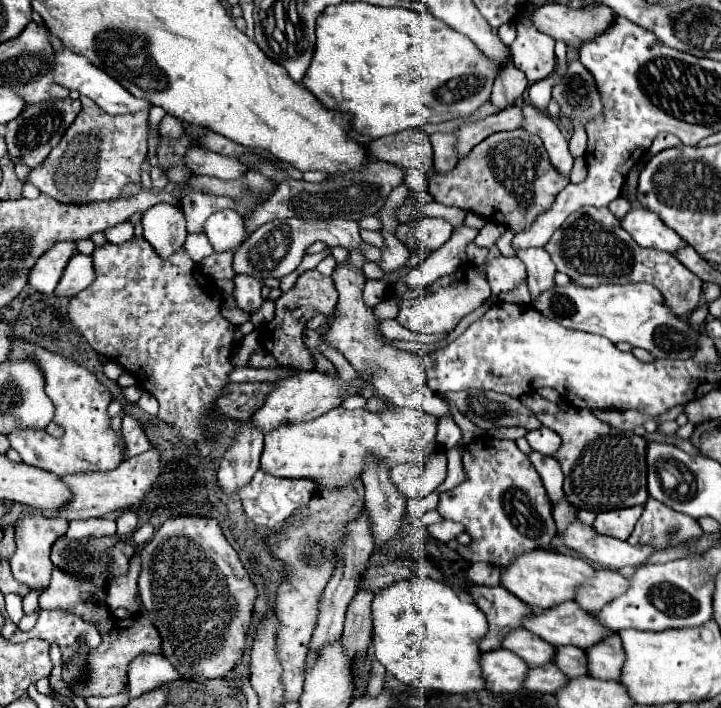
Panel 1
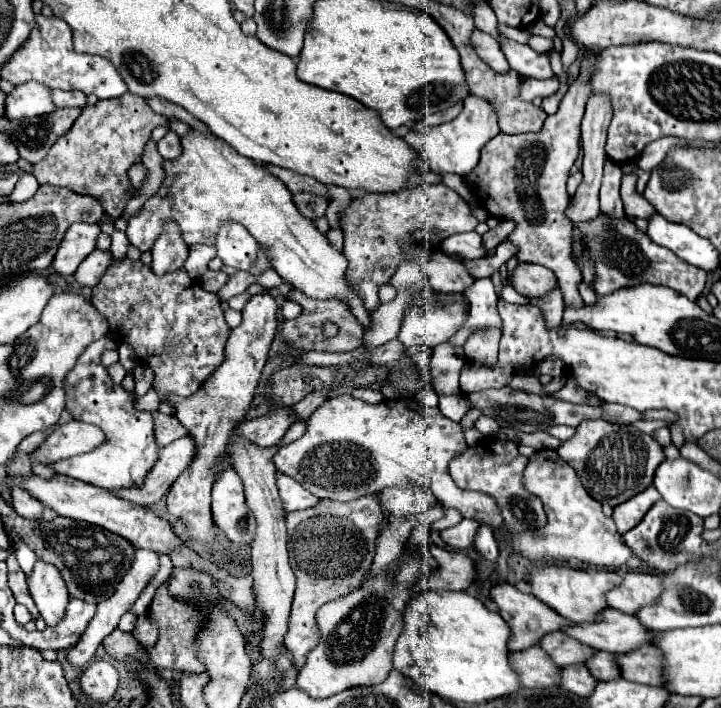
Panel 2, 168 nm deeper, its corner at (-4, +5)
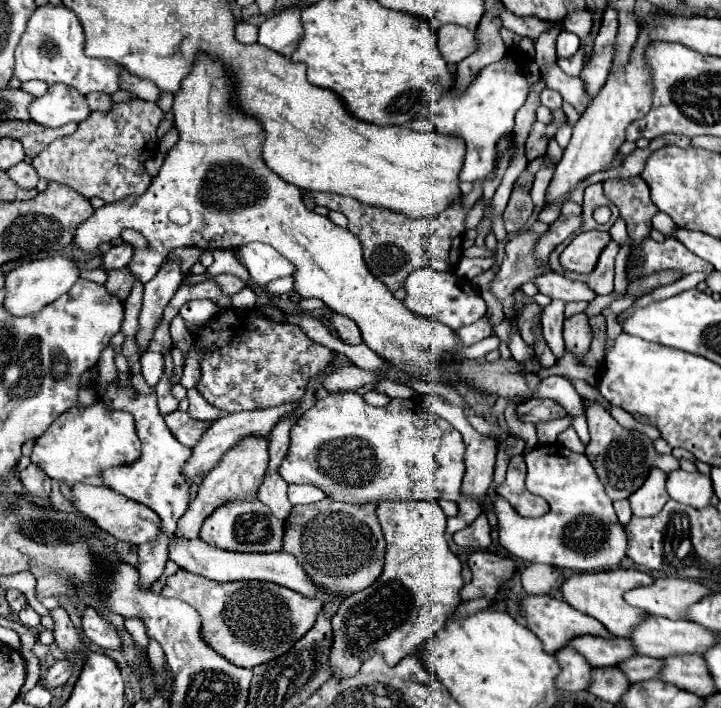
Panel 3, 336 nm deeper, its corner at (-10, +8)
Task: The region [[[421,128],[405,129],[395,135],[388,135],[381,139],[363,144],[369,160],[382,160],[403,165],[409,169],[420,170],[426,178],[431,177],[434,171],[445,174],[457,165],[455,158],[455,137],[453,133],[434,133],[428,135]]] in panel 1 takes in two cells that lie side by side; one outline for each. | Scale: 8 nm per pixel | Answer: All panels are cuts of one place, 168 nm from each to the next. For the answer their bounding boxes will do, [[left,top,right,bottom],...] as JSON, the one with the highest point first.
[[363,128,434,178],[429,133,457,174]]

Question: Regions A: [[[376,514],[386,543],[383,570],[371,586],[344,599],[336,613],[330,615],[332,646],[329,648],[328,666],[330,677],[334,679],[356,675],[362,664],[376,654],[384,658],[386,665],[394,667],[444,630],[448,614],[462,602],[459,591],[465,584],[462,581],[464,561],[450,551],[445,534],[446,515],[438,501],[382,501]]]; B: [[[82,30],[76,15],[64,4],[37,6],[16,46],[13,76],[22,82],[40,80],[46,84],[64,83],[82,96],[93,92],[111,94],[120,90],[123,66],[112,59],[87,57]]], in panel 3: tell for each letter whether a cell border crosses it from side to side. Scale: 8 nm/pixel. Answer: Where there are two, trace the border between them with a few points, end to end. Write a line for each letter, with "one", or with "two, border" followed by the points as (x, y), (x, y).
A: one
B: one

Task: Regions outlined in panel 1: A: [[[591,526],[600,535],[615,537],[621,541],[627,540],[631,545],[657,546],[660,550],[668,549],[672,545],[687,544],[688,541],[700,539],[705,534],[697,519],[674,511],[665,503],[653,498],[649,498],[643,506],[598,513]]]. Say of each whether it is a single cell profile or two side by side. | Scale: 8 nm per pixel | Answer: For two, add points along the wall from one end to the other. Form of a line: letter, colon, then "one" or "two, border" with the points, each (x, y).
A: two, border (643, 505), (641, 514), (627, 539)

